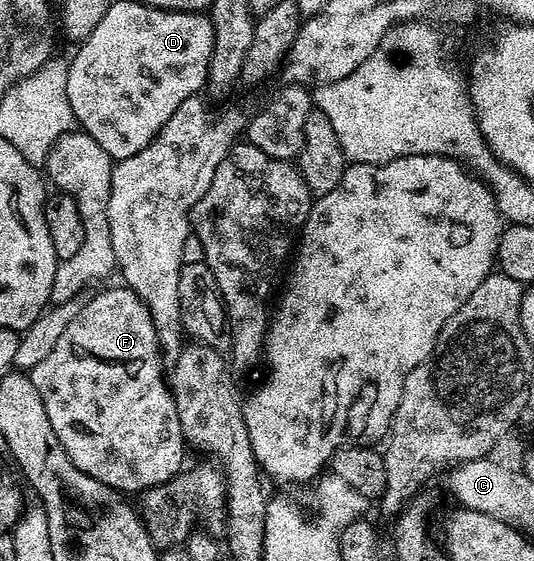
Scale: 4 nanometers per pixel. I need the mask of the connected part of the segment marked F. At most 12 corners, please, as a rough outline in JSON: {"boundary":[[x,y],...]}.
{"boundary":[[117,285],[30,368],[70,461],[143,493],[185,466],[148,306]]}

